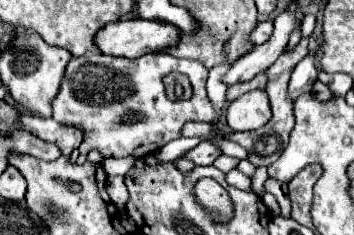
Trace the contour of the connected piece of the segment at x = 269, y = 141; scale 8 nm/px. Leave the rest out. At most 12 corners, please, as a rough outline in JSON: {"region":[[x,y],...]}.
{"region":[[307,38],[267,70],[271,120],[259,130],[217,130],[241,144],[255,166],[271,164],[293,130],[287,84],[307,54]]}

